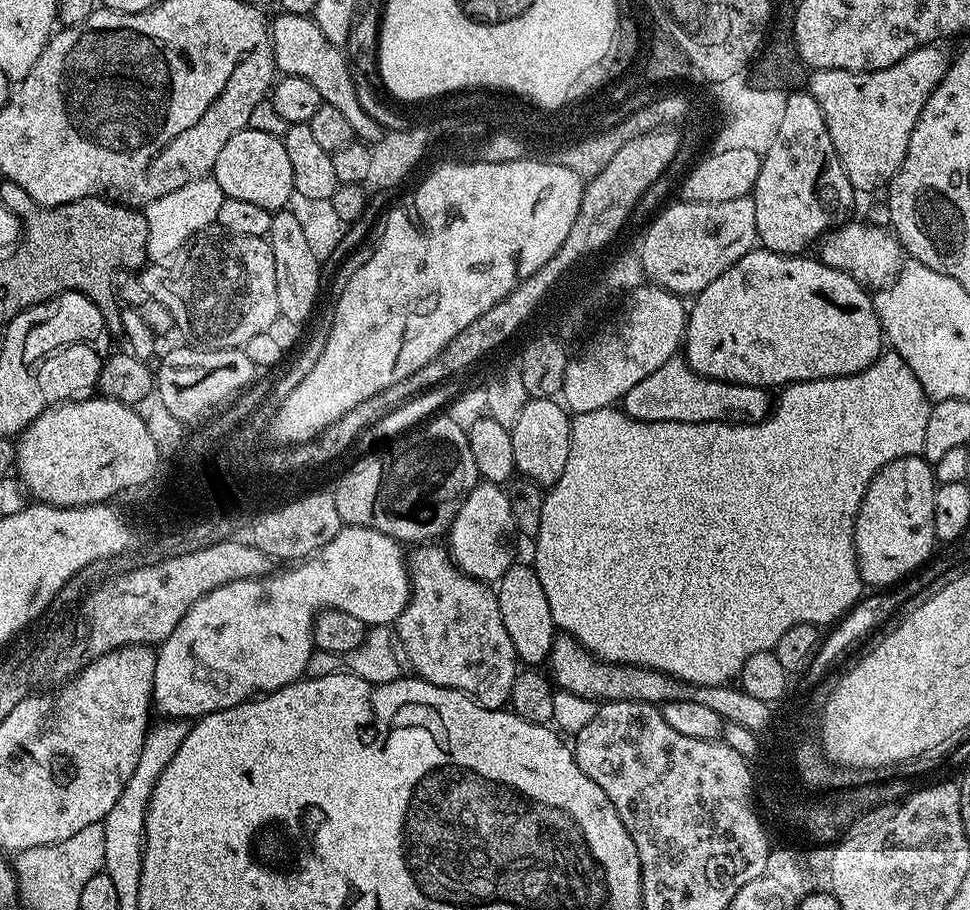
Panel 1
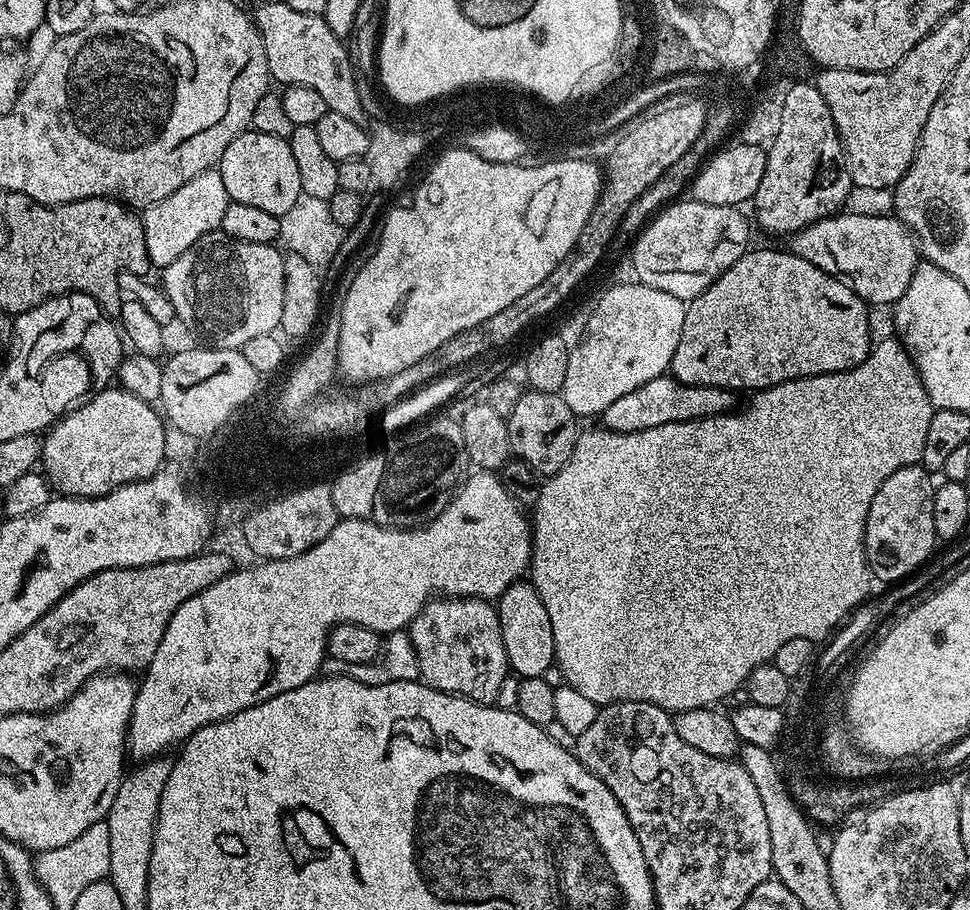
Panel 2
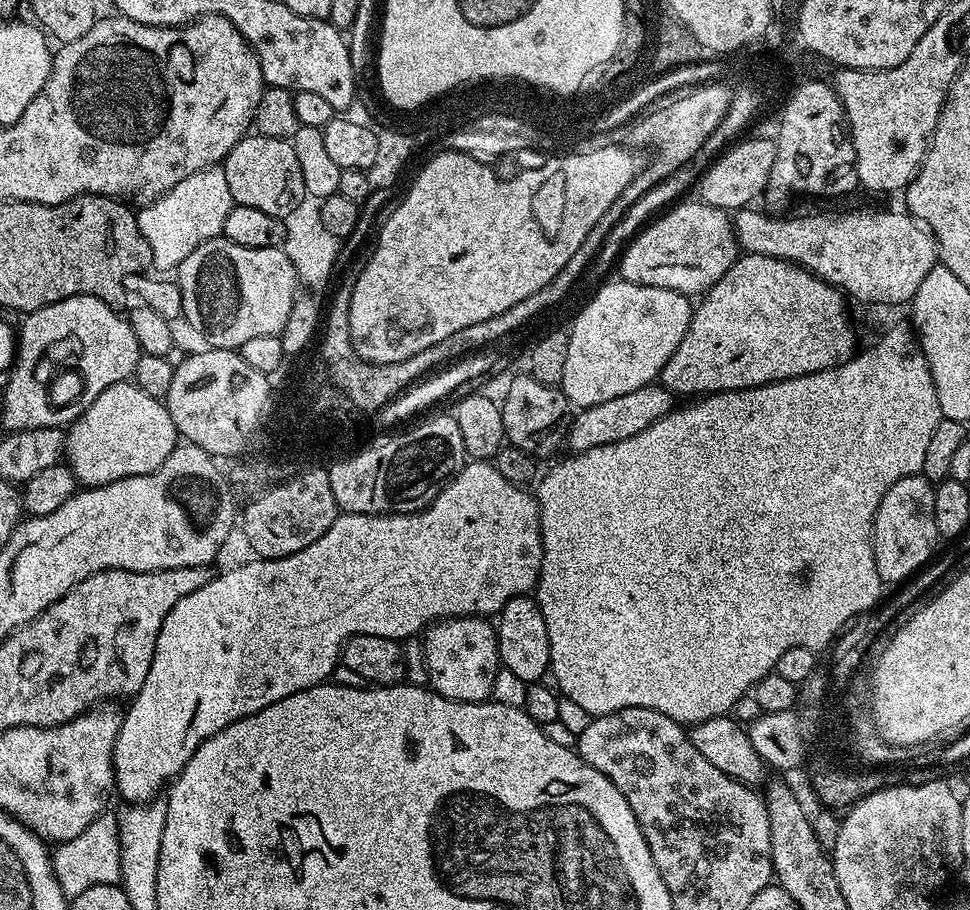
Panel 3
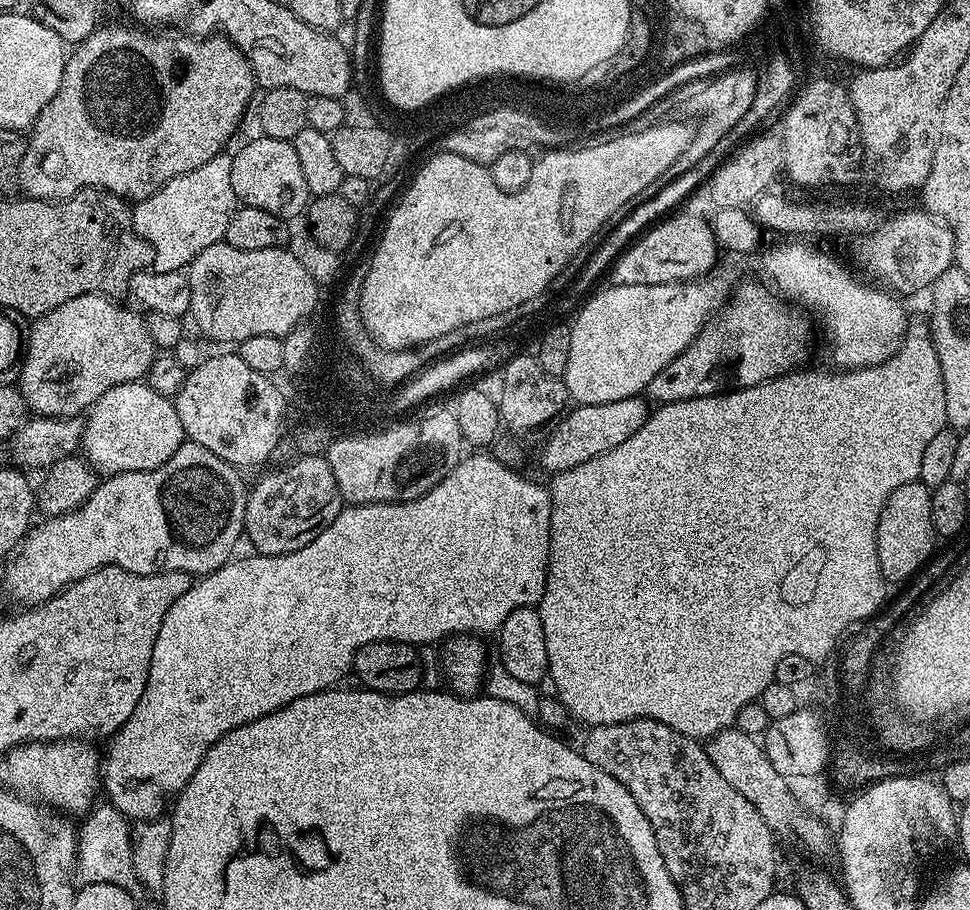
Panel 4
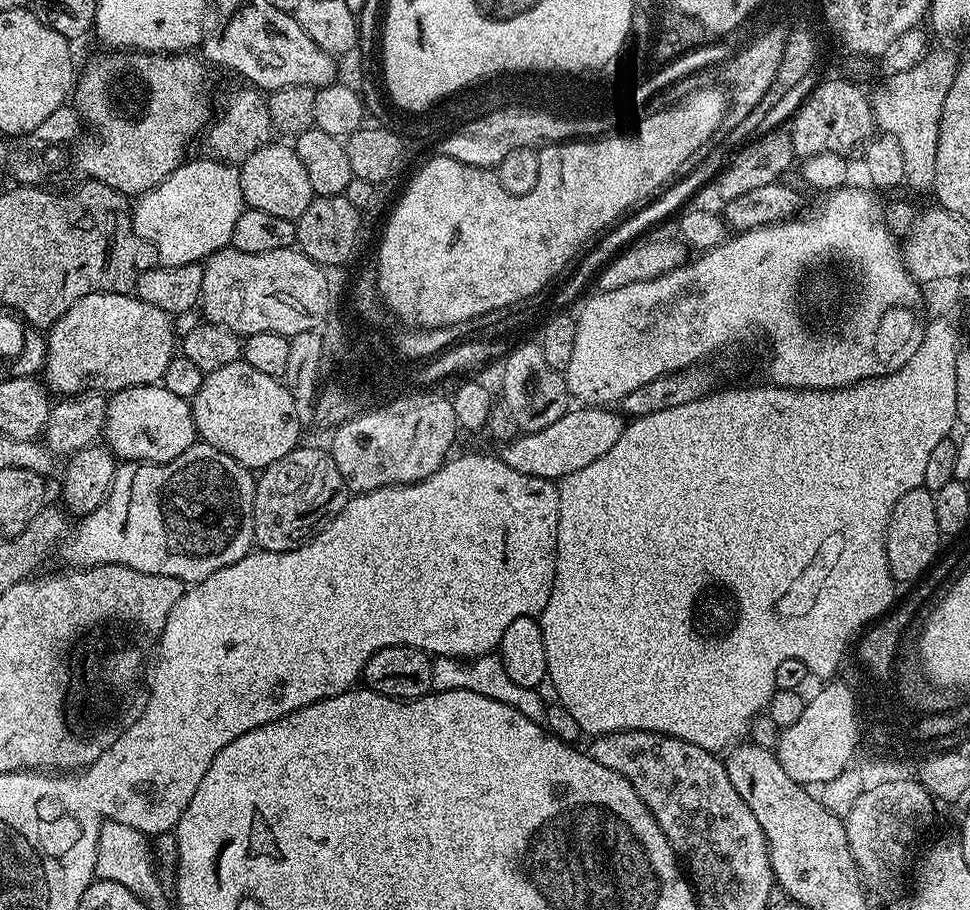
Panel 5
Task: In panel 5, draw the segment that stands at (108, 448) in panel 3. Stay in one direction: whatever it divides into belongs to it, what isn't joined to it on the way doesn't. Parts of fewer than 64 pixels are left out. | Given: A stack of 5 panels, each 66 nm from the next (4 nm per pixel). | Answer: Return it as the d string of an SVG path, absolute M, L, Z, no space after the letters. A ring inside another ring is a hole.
M143 384L137 388L111 393L102 440L120 462L170 462L197 443L191 403L183 396L170 394L170 390L160 384Z

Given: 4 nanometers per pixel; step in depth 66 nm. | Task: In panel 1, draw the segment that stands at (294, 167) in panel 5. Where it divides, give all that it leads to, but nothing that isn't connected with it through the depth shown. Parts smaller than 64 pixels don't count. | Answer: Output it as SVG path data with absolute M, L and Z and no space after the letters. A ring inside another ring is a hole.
M250 127L234 134L234 138L222 146L218 162L214 162L210 176L218 182L218 186L222 186L225 196L254 202L273 213L283 209L296 190L294 170L290 170L290 158L286 154L283 139L262 134L262 130Z

